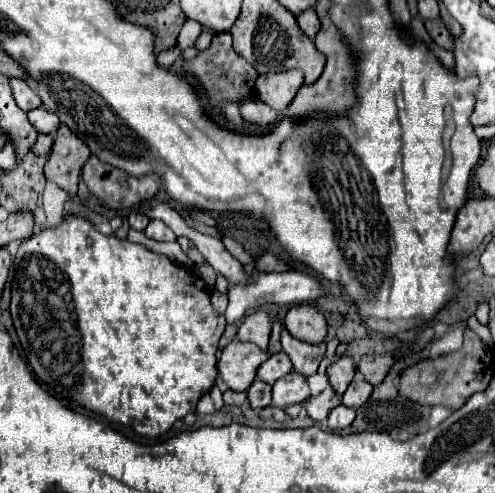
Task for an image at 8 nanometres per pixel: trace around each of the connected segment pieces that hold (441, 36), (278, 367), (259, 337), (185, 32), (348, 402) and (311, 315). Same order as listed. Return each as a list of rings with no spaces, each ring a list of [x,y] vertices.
[[[441,18],[425,21],[425,27],[433,42],[446,50],[454,51],[454,36],[444,25]]]
[[[278,352],[272,354],[260,368],[258,368],[258,378],[266,384],[274,384],[278,378],[286,376],[288,372],[292,372],[292,362],[286,356],[286,352]]]
[[[256,310],[250,316],[244,318],[244,322],[238,328],[238,340],[242,342],[252,342],[258,348],[266,350],[268,348],[268,340],[270,340],[270,316],[264,310]]]
[[[186,20],[186,22],[184,22],[184,28],[182,28],[180,36],[178,36],[178,48],[180,48],[180,50],[190,48],[190,46],[196,42],[196,38],[200,36],[200,32],[202,32],[202,26],[200,26],[198,22]]]
[[[354,378],[352,382],[350,382],[350,386],[348,386],[348,390],[344,392],[344,396],[342,396],[342,404],[344,406],[350,406],[350,408],[358,408],[358,406],[362,406],[366,400],[368,400],[368,396],[372,394],[372,384],[370,382],[366,382],[366,380],[362,380],[362,378]]]
[[[314,304],[292,306],[284,318],[284,326],[294,338],[310,344],[320,344],[326,338],[328,330],[326,318],[318,312]]]

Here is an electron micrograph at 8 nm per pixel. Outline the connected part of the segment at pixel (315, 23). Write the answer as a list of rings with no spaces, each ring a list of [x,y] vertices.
[[[308,8],[306,12],[302,12],[296,20],[298,20],[298,26],[302,28],[302,32],[306,32],[306,36],[310,36],[314,40],[314,36],[320,30],[320,20],[318,20],[314,8]]]

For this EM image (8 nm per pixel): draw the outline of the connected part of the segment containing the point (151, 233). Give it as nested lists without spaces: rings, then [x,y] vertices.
[[[150,220],[148,228],[144,232],[148,238],[158,240],[158,242],[174,242],[176,240],[174,232],[170,232],[170,228],[166,228],[166,224],[162,224],[160,220]]]

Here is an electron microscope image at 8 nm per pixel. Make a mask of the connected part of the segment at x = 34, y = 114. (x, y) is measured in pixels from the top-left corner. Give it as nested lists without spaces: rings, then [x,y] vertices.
[[[36,108],[28,112],[28,118],[32,122],[32,126],[40,132],[40,134],[54,134],[60,126],[60,120],[56,114],[44,110],[44,108]]]

